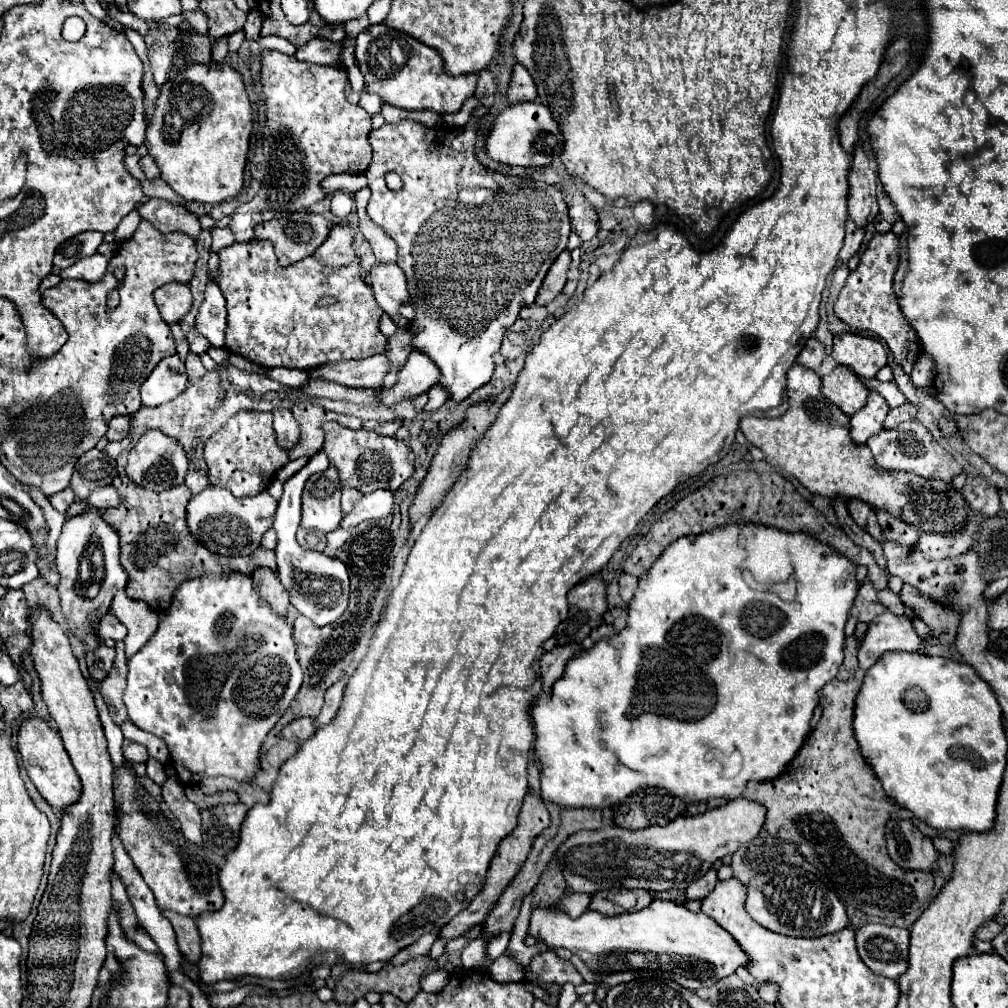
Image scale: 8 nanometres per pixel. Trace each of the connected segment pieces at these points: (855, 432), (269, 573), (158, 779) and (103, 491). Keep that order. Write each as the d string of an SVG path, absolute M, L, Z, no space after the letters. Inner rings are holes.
M870 392L868 404L856 412L856 416L850 418L850 438L854 444L862 446L866 444L868 438L876 436L884 426L884 418L888 414L888 404L882 396L878 396L876 392Z
M256 568L252 572L252 580L254 580L254 588L258 590L258 594L270 602L270 606L278 612L278 614L286 614L290 602L288 602L288 594L284 592L284 586L280 584L280 578L274 570L268 568Z
M150 758L148 762L146 762L146 772L148 772L148 778L150 780L154 780L158 786L162 786L164 782L166 782L166 774L164 774L164 764L162 762L158 762L158 760L154 760L154 758Z
M112 484L110 486L100 486L88 496L88 504L96 506L96 508L102 508L102 510L116 508L116 506L120 506L120 502L122 502L122 498L120 498L118 490L112 488Z

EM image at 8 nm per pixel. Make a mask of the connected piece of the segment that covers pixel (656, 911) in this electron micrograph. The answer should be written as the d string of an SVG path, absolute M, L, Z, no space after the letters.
M652 900L652 904L648 904L644 910L624 912L618 916L602 916L600 912L586 910L576 920L572 920L558 906L538 906L532 910L528 936L532 936L536 942L544 942L548 948L572 950L572 954L578 954L586 966L608 986L630 982L648 974L674 980L688 990L698 990L702 986L716 984L720 978L730 976L738 966L746 966L748 962L736 940L732 940L732 936L728 936L728 932L724 932L724 928L720 928L720 924L716 924L710 916L704 912L690 912L684 904L670 900Z

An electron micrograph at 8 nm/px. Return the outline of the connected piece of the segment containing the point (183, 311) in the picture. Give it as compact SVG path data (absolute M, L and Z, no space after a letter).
M164 284L154 292L156 306L166 324L180 322L192 308L192 292L186 284Z

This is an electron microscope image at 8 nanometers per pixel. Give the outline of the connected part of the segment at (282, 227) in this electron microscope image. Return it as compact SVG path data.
M292 212L282 218L258 224L254 236L274 244L278 264L290 266L310 256L328 236L330 224L324 216L312 212Z

